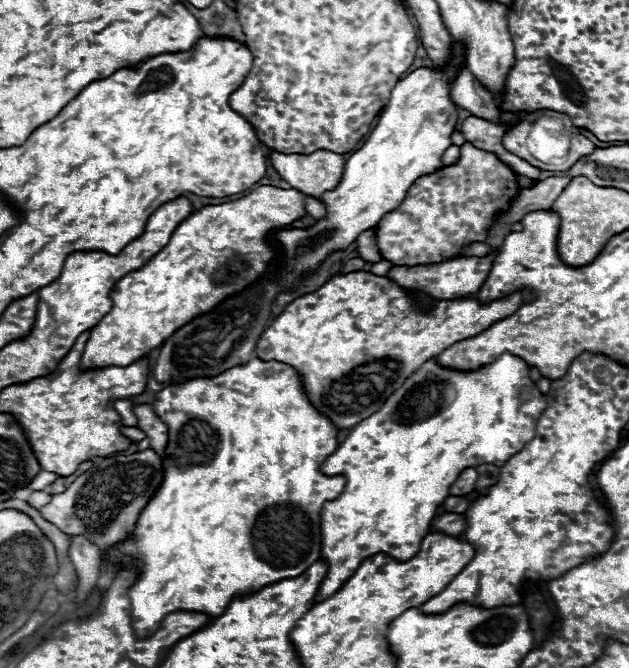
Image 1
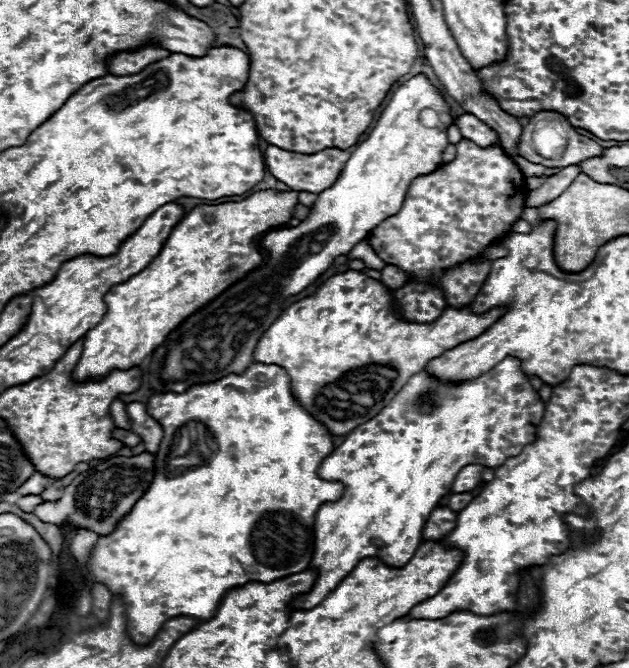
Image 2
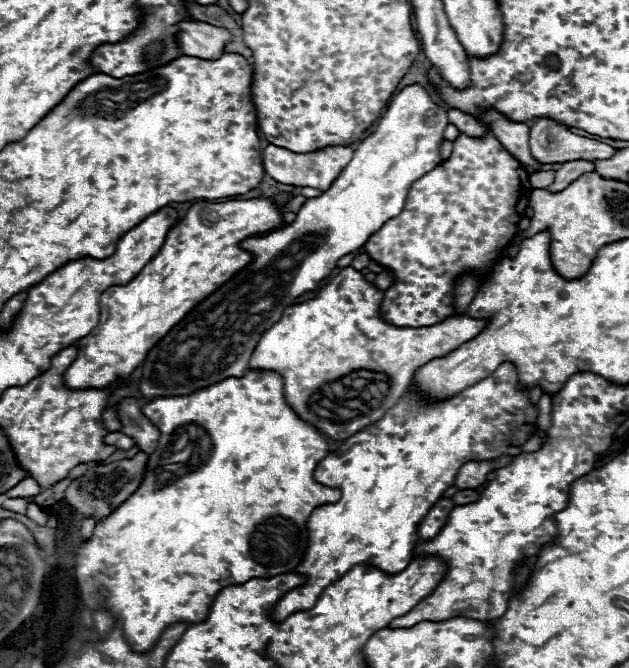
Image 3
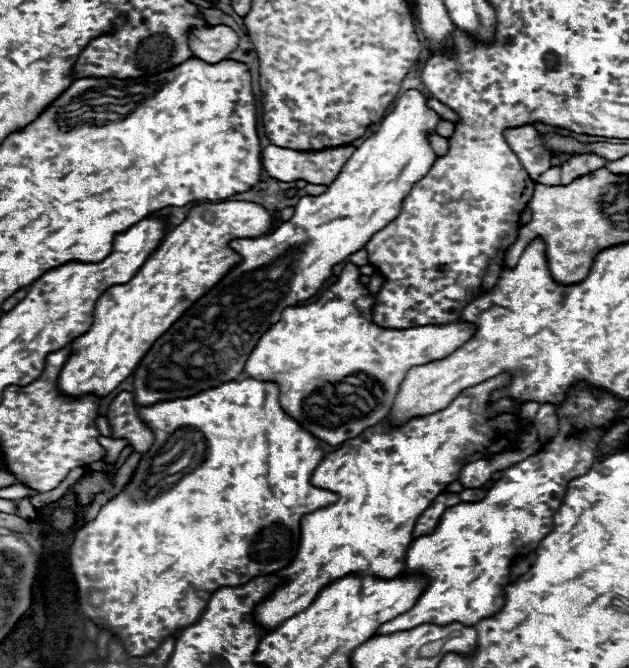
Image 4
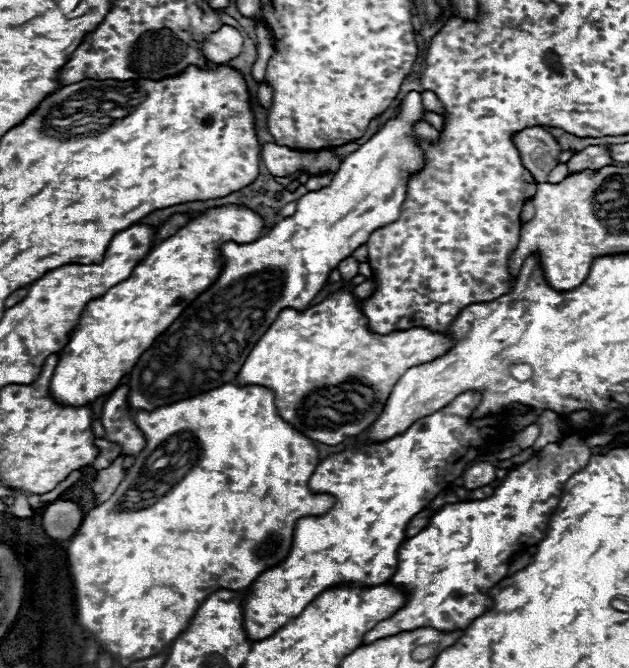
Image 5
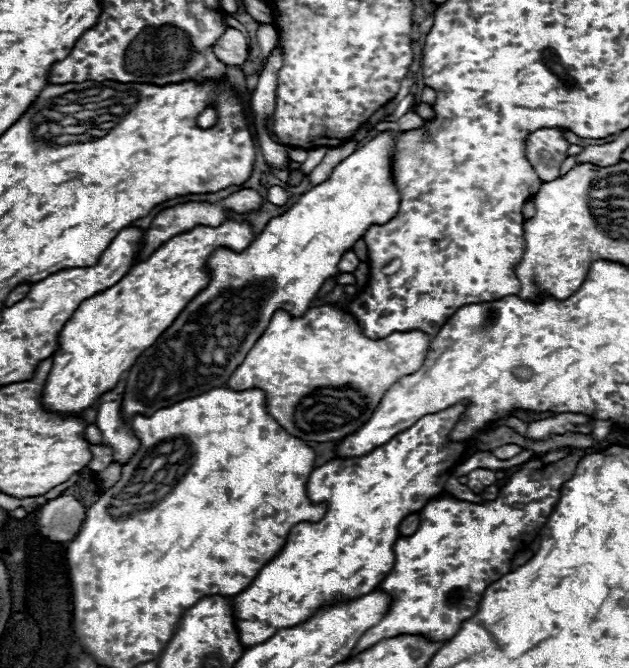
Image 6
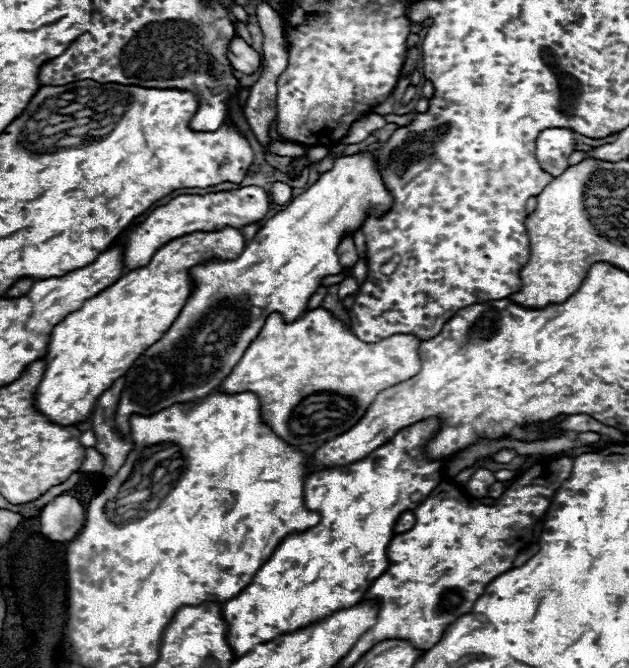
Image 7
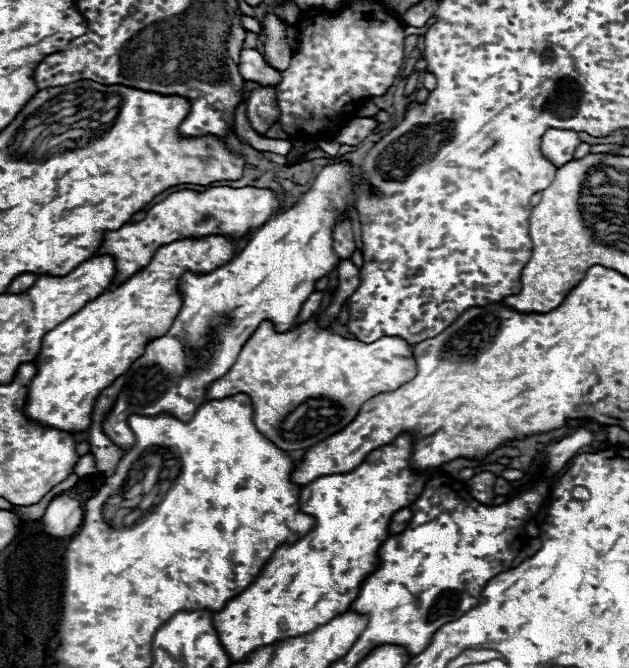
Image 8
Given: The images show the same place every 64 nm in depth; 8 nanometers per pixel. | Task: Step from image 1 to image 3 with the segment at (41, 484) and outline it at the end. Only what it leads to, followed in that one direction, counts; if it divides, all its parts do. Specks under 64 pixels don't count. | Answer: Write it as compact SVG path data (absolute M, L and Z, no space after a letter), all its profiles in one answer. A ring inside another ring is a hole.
M24 478L20 484L10 488L8 492L4 492L4 496L8 496L8 498L32 498L36 494L40 494L40 486L32 478Z

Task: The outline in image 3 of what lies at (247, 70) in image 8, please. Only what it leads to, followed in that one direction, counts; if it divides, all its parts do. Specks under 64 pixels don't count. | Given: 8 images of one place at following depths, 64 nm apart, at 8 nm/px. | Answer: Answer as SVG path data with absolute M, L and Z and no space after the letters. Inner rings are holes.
M186 22L182 24L178 36L184 54L202 60L218 60L224 54L224 46L232 42L232 34L226 28L218 28L206 22Z

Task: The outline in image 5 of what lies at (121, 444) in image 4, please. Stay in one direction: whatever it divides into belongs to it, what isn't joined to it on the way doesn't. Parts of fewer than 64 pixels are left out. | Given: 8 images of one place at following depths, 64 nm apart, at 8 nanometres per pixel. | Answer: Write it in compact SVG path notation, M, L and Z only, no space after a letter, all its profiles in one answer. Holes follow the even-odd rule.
M96 438L96 440L94 440L94 446L98 448L98 456L96 456L96 460L92 462L92 468L96 468L96 470L108 468L108 466L114 462L114 458L120 454L118 444L108 442L106 438Z

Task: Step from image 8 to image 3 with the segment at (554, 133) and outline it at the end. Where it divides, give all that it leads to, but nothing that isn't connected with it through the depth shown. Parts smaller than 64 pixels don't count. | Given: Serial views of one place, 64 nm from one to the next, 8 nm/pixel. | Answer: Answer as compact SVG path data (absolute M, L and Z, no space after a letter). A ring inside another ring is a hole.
M488 112L484 118L494 134L498 136L498 140L504 144L504 148L508 148L508 152L512 152L512 156L516 156L516 160L520 160L522 164L528 166L528 174L540 172L542 170L542 162L532 158L530 152L530 144L528 144L528 136L530 136L530 126L524 122L510 122L506 118L502 118L498 112Z

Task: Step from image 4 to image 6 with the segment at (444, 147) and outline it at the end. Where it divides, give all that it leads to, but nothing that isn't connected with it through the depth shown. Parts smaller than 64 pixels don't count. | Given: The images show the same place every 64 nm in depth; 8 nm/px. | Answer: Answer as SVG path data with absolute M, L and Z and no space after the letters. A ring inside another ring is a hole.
M407 112L404 116L396 121L399 129L402 131L421 128L424 125L424 120L415 112Z

